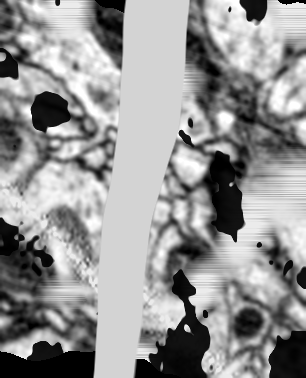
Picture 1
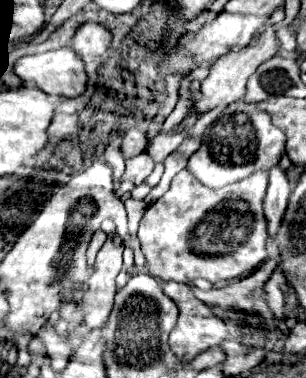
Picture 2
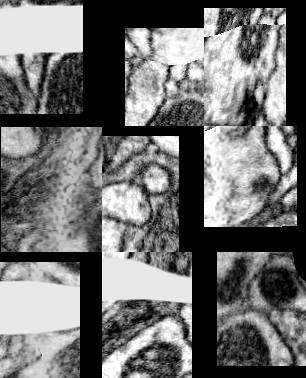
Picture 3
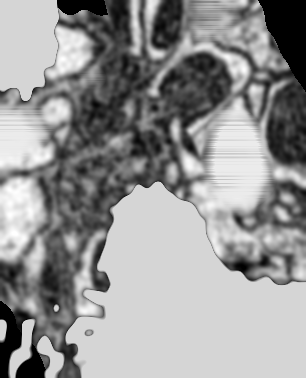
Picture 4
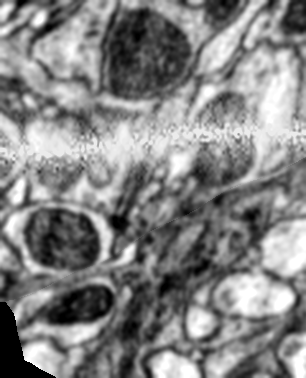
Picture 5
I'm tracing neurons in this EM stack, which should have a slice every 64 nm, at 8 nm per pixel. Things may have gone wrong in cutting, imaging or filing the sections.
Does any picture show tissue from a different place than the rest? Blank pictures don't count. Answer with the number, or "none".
none

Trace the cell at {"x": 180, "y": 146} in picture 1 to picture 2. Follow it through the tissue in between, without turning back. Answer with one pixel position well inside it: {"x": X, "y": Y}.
{"x": 140, "y": 167}

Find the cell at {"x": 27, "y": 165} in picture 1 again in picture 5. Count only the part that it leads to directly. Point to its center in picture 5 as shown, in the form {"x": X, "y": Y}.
{"x": 153, "y": 48}

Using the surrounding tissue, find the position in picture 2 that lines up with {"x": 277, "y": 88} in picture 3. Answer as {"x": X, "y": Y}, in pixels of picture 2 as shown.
{"x": 78, "y": 320}

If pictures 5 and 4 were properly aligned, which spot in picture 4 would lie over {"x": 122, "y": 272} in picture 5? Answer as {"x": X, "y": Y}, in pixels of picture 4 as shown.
{"x": 152, "y": 68}

